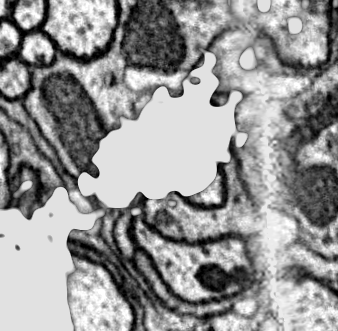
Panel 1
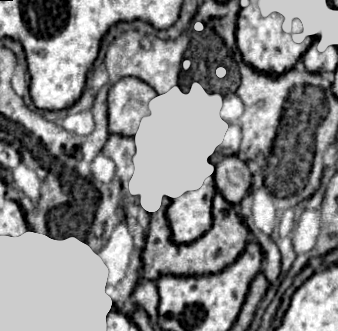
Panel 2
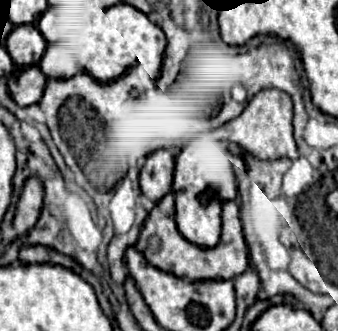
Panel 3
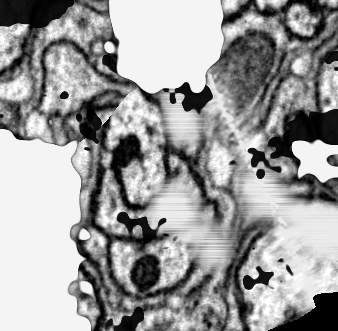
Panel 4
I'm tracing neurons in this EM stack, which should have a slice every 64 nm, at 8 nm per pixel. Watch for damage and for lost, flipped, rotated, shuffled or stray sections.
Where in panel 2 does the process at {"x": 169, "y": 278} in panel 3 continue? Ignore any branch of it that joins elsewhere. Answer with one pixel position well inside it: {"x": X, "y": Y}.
{"x": 205, "y": 307}

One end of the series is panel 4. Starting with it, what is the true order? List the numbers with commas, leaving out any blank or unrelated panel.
4, 3, 1, 2

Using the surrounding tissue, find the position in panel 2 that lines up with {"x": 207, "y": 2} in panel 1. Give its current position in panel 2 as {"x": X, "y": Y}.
{"x": 145, "y": 46}

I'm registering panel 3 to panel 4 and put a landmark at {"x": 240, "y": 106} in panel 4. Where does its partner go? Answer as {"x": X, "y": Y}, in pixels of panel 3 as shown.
{"x": 88, "y": 172}

